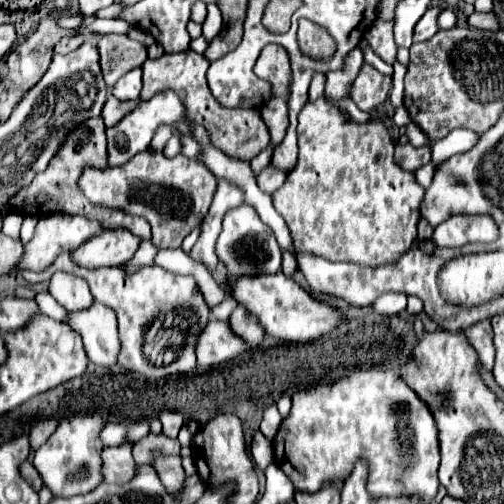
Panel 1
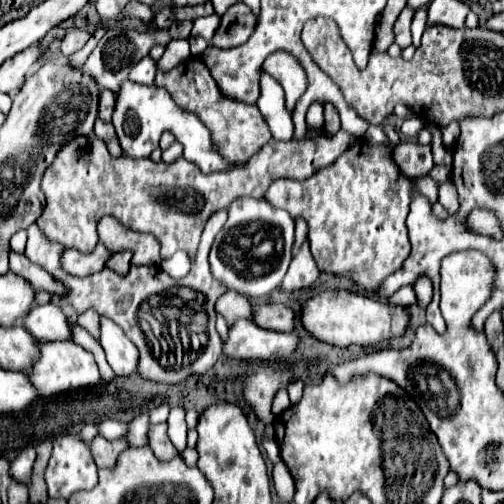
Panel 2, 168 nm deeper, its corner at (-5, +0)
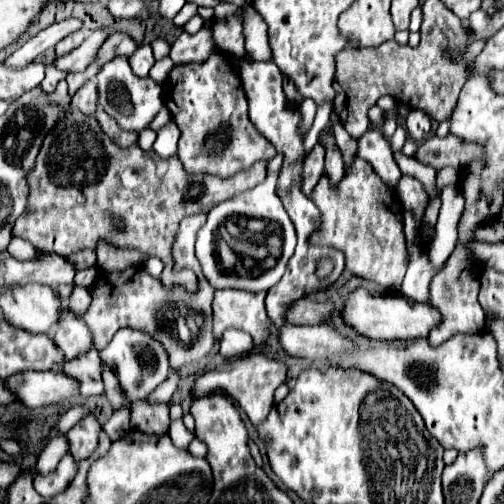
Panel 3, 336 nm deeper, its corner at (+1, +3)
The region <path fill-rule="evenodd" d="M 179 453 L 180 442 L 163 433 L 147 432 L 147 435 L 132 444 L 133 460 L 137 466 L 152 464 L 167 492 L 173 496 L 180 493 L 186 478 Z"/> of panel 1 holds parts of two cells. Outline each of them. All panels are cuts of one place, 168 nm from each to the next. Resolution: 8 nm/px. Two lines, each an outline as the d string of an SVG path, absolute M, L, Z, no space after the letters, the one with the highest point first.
M147 432L147 435L139 438L132 444L133 460L140 464L152 464L154 456L159 454L172 455L180 453L180 442L170 439L163 433Z
M159 454L154 456L152 467L158 471L164 487L171 495L176 496L183 487L186 473L182 467L182 458L179 454L165 455Z

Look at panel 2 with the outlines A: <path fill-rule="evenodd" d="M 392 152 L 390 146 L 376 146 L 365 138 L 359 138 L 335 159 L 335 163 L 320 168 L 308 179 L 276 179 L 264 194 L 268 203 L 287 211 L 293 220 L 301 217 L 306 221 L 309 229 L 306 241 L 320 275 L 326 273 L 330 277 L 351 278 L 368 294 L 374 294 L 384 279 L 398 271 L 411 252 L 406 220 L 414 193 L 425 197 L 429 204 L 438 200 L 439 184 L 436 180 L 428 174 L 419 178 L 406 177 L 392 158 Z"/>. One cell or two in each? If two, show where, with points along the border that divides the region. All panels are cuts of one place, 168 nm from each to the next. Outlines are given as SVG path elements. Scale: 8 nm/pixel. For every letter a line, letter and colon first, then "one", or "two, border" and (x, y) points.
A: one

